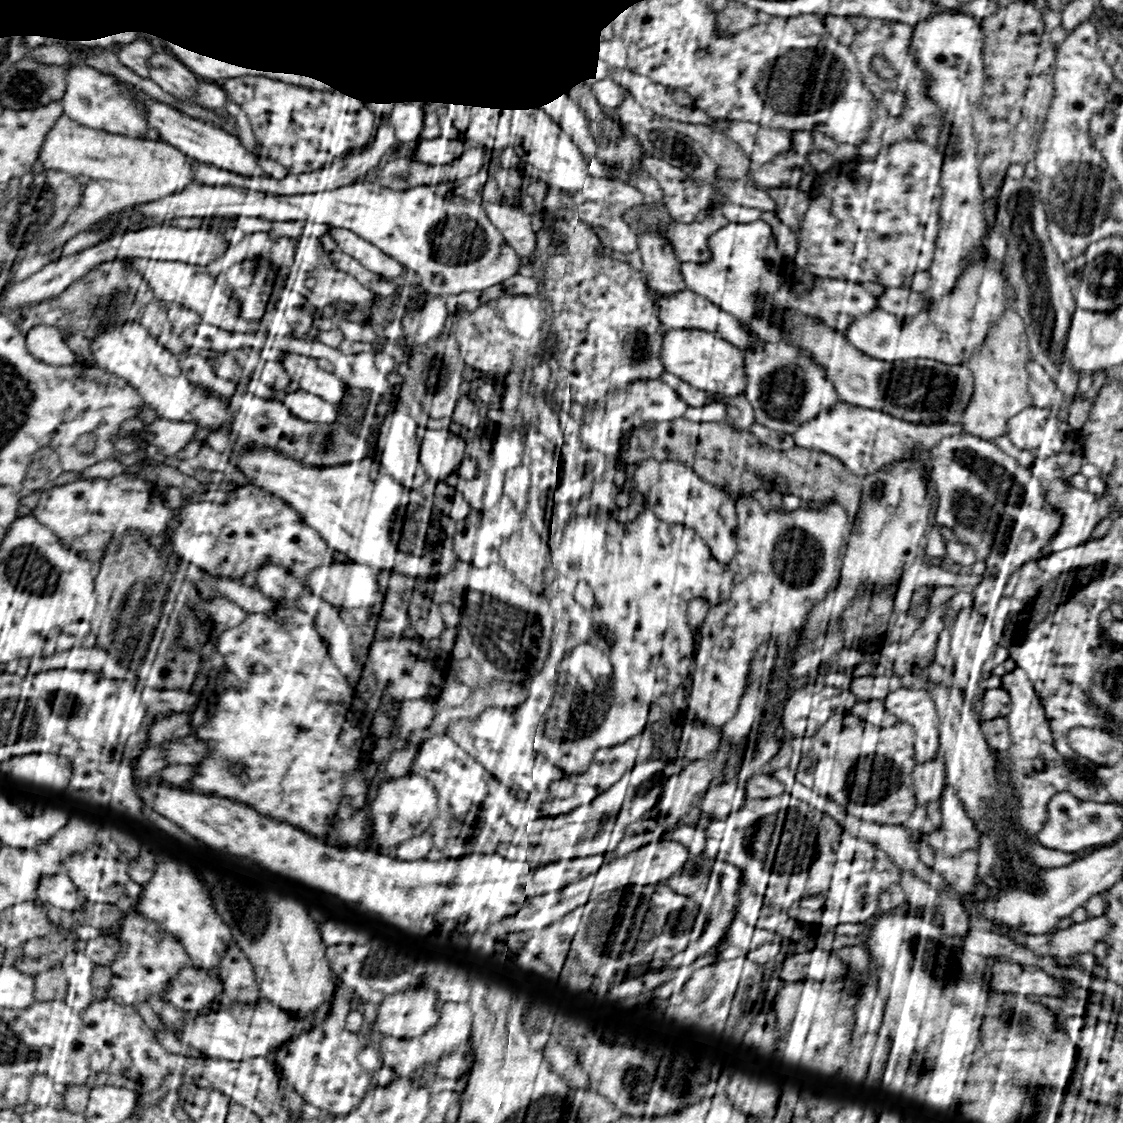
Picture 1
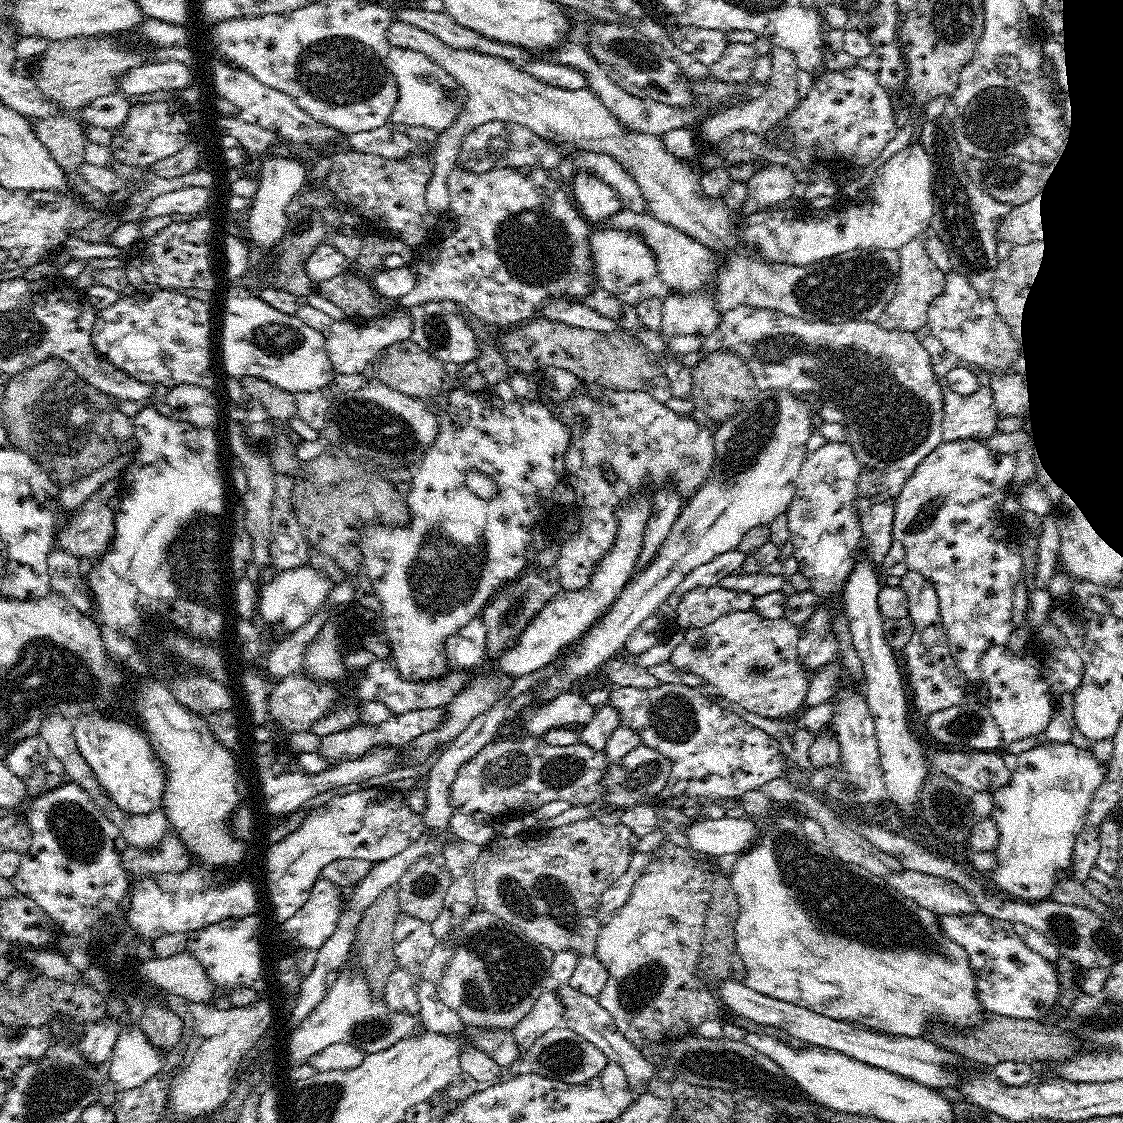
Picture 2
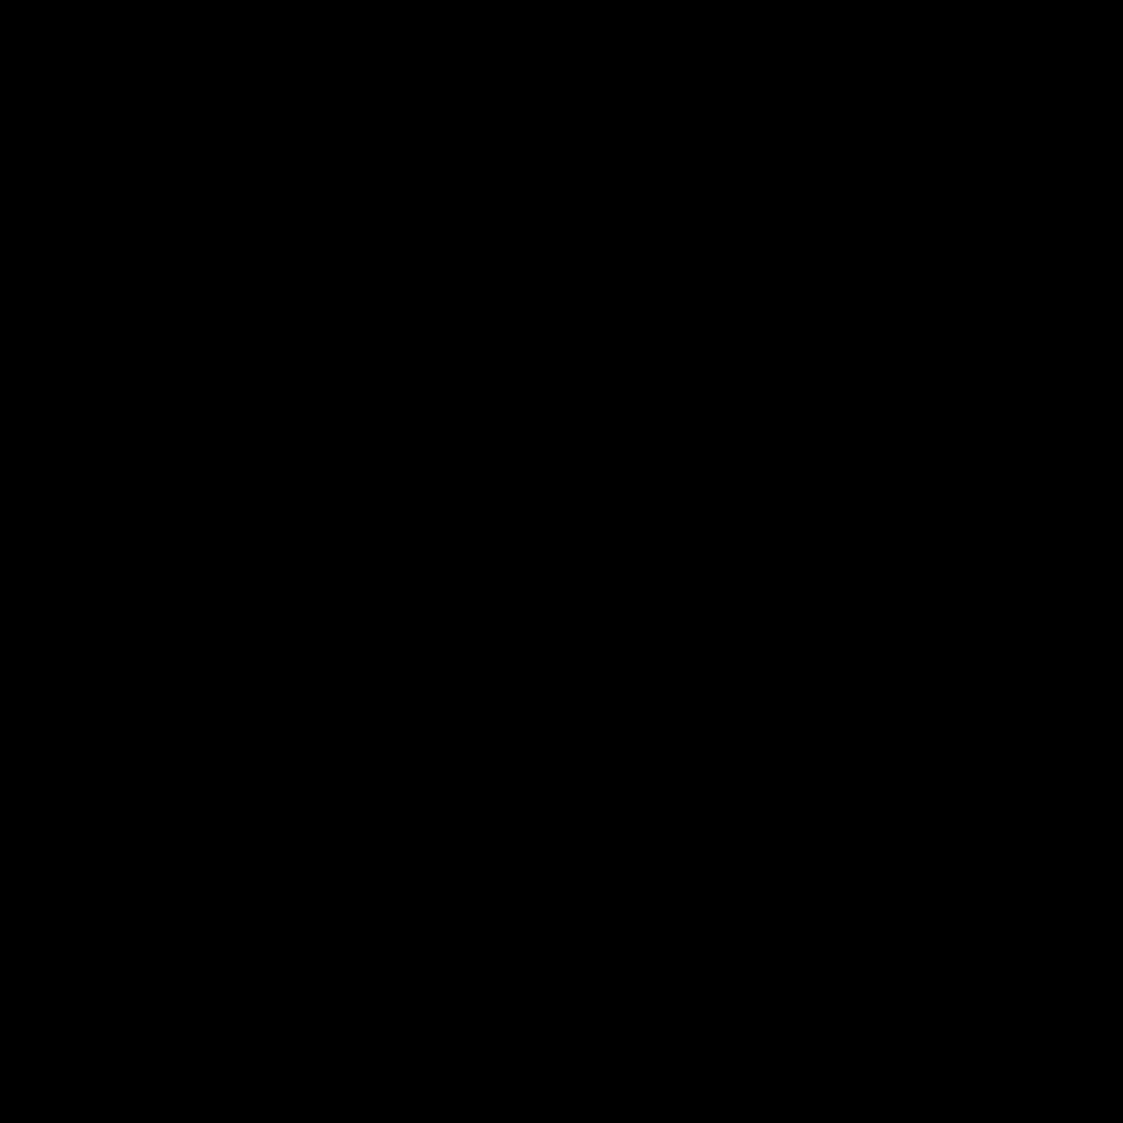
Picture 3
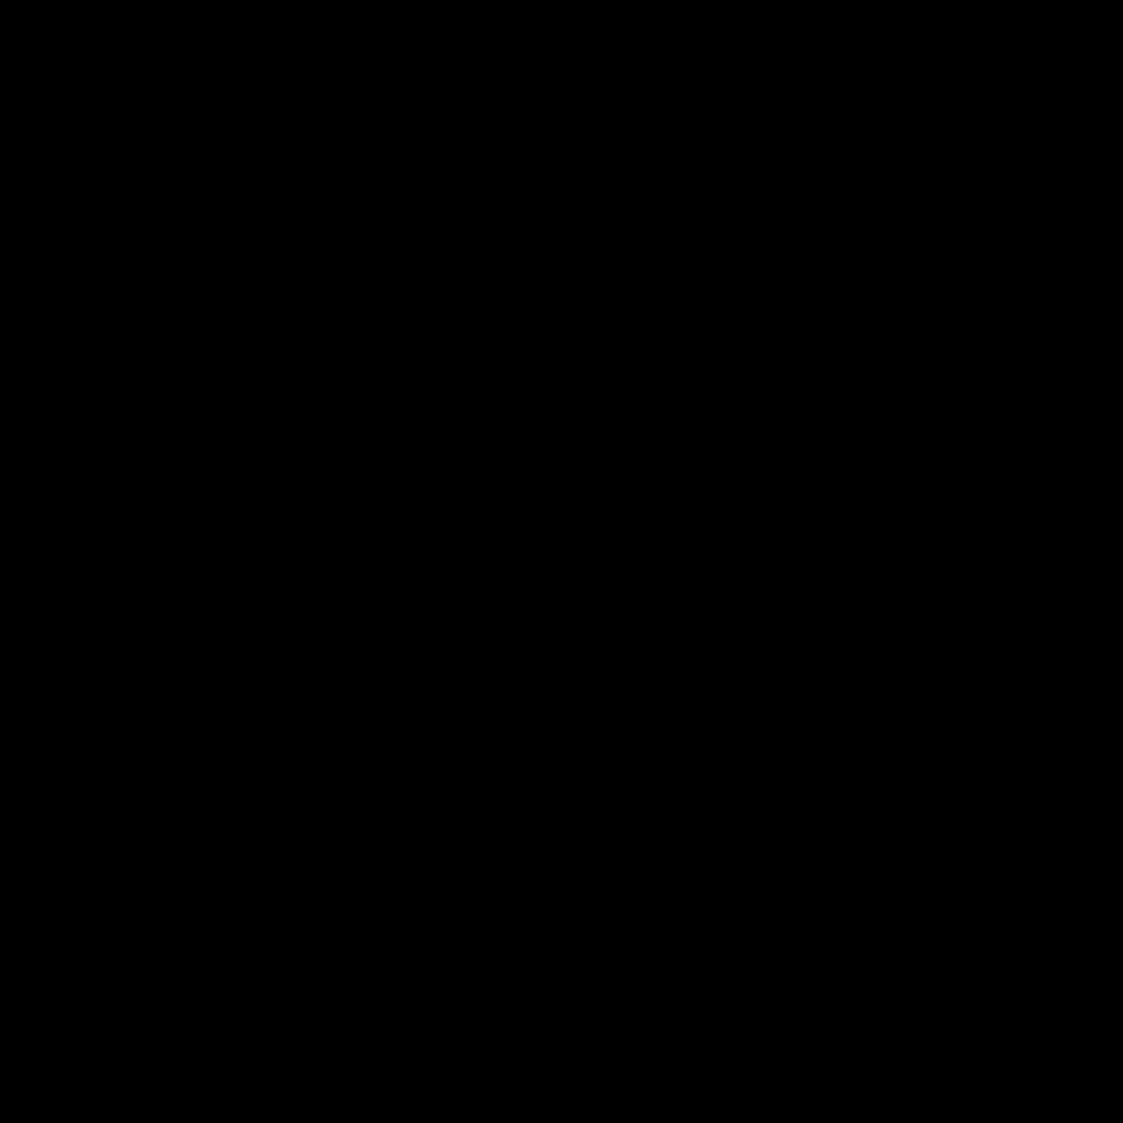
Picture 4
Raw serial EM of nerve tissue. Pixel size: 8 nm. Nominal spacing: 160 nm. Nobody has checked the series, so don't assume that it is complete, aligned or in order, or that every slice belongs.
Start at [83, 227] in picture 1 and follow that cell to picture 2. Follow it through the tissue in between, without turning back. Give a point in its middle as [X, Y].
[87, 4]

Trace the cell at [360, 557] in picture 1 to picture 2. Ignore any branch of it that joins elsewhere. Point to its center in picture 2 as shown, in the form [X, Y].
[245, 338]

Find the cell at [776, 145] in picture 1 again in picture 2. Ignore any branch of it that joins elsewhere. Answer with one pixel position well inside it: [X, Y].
[707, 46]

